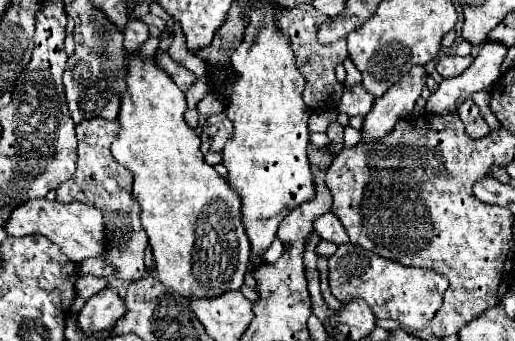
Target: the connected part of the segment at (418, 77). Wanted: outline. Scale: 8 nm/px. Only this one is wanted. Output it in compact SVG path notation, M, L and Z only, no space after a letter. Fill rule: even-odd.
M413 67L387 95L375 99L373 109L367 113L361 127L361 143L377 143L385 139L395 123L413 111L421 89L425 85L427 73L423 67Z

